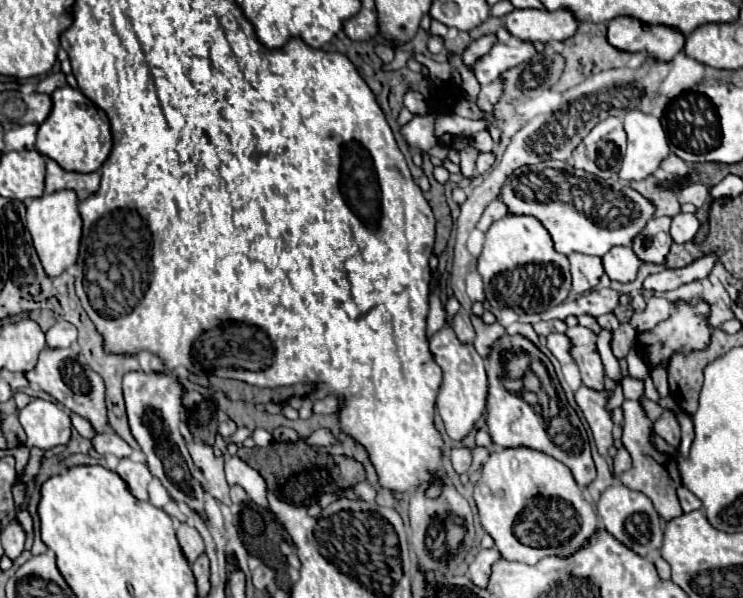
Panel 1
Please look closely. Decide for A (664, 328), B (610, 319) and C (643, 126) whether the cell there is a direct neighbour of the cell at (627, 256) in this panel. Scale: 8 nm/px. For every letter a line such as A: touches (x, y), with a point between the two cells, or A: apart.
A: apart
B: apart
C: apart

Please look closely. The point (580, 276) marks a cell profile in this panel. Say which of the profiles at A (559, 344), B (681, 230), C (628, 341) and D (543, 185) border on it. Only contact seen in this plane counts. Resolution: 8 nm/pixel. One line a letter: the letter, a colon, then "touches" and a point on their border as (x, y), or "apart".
A: apart
B: apart
C: apart
D: touches (585, 254)

